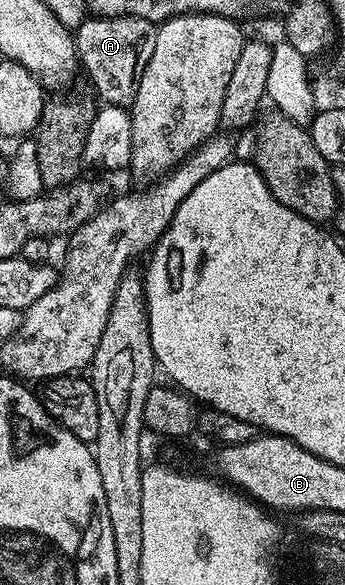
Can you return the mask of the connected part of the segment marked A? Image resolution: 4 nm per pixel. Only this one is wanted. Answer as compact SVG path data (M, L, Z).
M88 17L75 28L76 58L79 66L88 70L93 87L100 94L100 103L110 107L131 108L136 100L136 87L140 73L154 53L157 32L153 24L144 19L105 19Z

